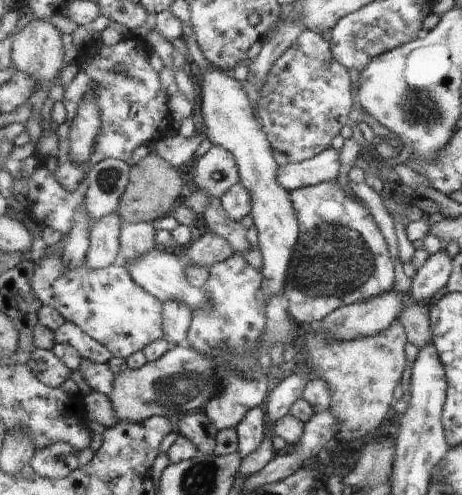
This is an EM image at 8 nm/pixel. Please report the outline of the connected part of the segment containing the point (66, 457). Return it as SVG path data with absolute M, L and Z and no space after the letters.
M60 441L37 450L30 466L37 475L63 479L80 468L79 452L71 444Z

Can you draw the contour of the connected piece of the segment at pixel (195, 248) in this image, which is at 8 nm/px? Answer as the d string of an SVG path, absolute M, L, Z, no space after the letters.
M207 230L198 240L186 250L185 254L179 258L182 264L200 265L211 269L215 264L227 261L235 254L231 244L216 233Z

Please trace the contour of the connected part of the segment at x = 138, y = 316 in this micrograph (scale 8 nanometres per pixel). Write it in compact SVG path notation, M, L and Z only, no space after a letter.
M48 247L47 254L36 265L34 276L30 281L35 295L44 306L57 310L66 319L66 323L77 324L91 338L103 344L113 357L119 359L127 360L133 354L150 346L151 342L164 338L162 332L164 304L139 286L125 266L118 263L97 271L91 271L89 267L81 266L79 269L67 271L62 266L61 256L50 256Z

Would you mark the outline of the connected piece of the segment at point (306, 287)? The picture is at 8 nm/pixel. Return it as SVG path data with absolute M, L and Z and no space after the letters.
M329 180L290 192L291 203L298 212L301 235L286 279L284 296L287 298L290 316L301 326L320 324L339 308L393 291L395 266L391 260L387 238L375 221L372 211L365 204L361 204L358 198L357 194L356 196L347 194L337 180Z

